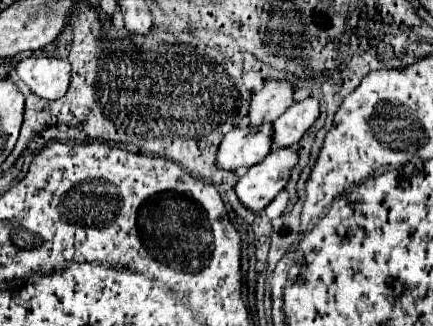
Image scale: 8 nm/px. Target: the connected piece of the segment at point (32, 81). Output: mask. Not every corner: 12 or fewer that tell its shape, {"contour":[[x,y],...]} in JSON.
{"contour":[[26,57],[20,79],[42,99],[68,91],[70,61]]}

